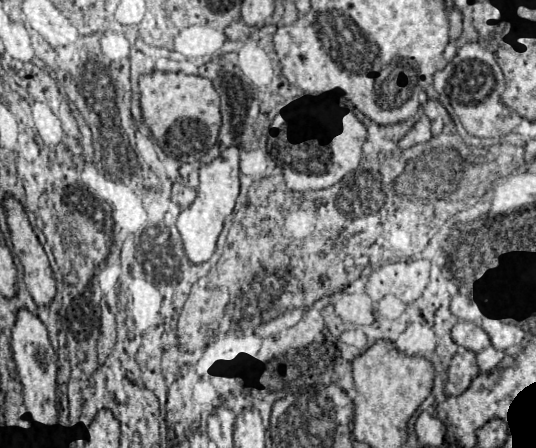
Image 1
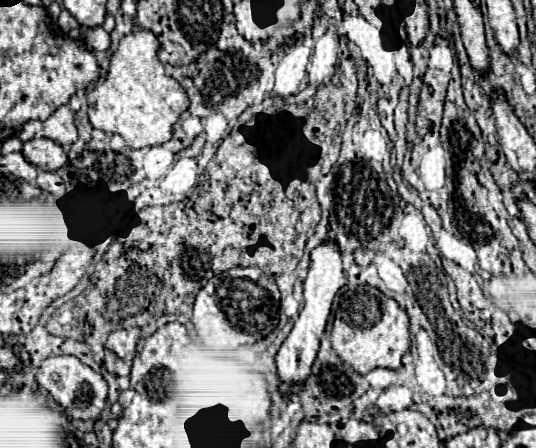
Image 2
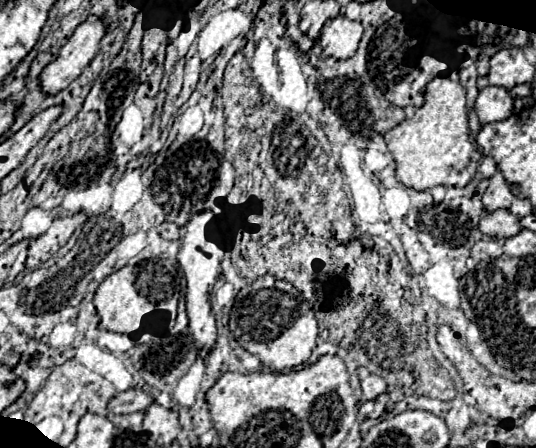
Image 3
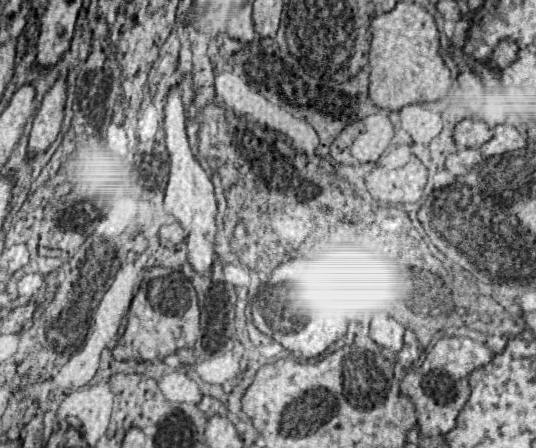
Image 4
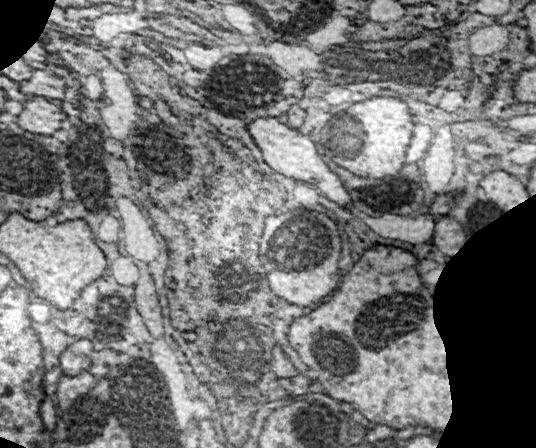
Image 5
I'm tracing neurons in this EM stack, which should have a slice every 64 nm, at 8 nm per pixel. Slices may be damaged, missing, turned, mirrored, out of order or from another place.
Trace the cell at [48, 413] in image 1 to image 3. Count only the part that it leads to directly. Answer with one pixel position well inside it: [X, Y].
[83, 46]

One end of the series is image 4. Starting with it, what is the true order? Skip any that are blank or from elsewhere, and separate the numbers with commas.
4, 1, 5, 3, 2

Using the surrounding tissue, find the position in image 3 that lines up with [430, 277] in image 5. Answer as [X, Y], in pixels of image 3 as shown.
[205, 437]

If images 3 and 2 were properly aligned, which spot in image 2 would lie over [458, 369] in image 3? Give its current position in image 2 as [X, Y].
[45, 301]

